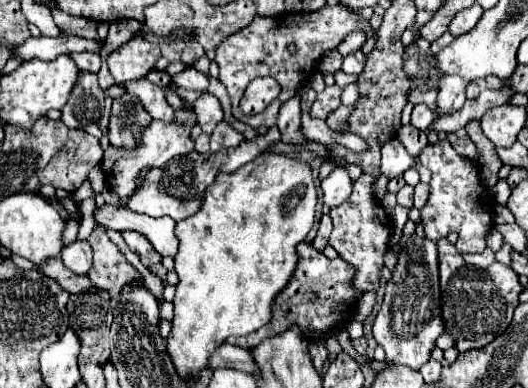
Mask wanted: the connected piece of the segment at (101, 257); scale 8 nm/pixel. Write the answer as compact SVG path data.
M95 225L91 237L87 239L93 249L93 269L91 283L107 291L113 301L119 301L125 287L145 287L141 273L125 259L119 247L107 237L105 227Z

